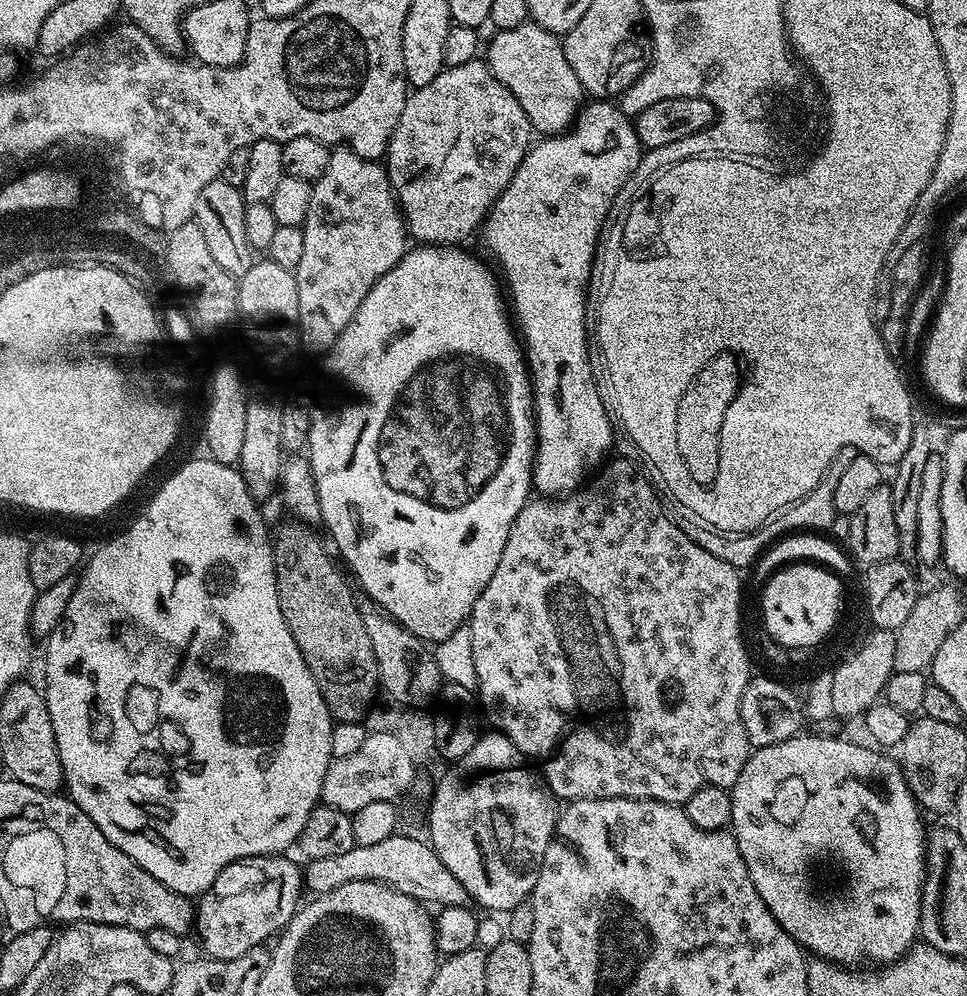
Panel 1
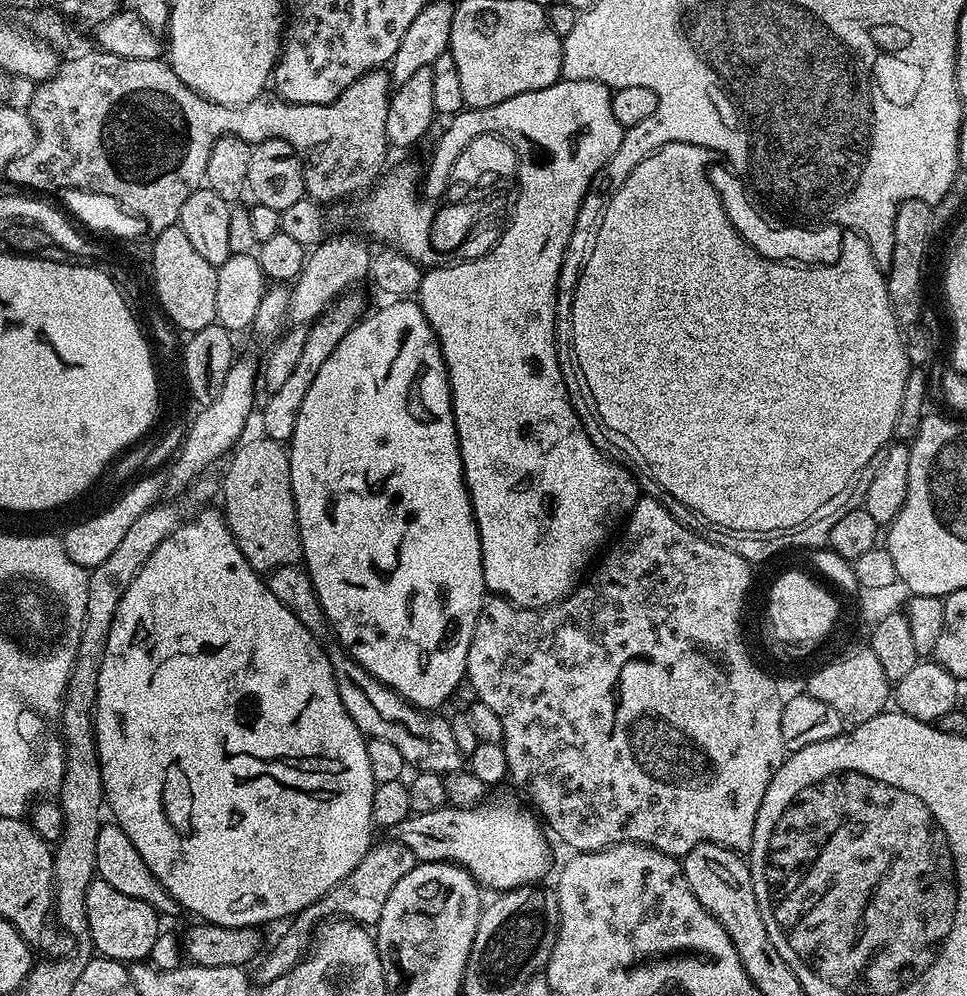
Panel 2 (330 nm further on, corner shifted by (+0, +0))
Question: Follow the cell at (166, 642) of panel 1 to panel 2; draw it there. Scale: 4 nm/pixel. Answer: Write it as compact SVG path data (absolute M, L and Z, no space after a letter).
M205 506L178 525L146 558L134 582L126 586L122 602L118 602L102 670L98 670L94 705L96 756L100 760L106 808L112 811L111 819L119 824L126 838L134 842L134 850L142 854L142 862L150 866L154 878L162 882L185 913L193 912L201 921L227 928L255 928L271 920L287 921L338 886L373 846L372 807L377 782L366 754L368 742L354 718L346 714L346 706L342 706L328 652L320 643L270 594L261 573L253 570L232 541L223 511L216 506Z

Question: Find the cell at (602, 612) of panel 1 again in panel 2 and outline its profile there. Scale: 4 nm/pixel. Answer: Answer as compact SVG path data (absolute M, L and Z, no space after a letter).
M648 494L641 495L637 500L623 521L622 531L615 537L615 540L611 547L603 553L603 556L605 555L604 561L602 561L602 556L599 563L591 569L591 572L593 571L592 577L589 580L587 577L583 582L577 584L575 590L565 600L559 600L557 604L551 604L545 608L520 608L502 596L493 595L491 598L485 599L478 614L478 622L474 626L474 634L470 638L470 650L466 654L466 684L472 687L472 692L476 695L475 699L479 703L490 706L490 710L494 710L494 714L498 714L498 718L502 722L503 745L508 759L508 774L511 783L516 783L536 803L537 809L535 808L535 811L539 813L548 828L552 827L553 833L551 832L551 835L553 837L556 835L562 843L569 844L572 850L597 852L610 847L611 844L645 844L667 856L682 858L690 850L694 850L694 846L714 842L727 848L733 848L738 853L747 853L751 849L754 838L754 818L758 818L758 806L762 806L762 798L766 798L766 786L770 786L773 774L783 766L786 759L786 749L782 742L782 710L779 709L776 692L773 692L773 685L765 680L764 676L759 675L756 668L752 668L752 665L748 663L744 652L741 651L740 640L737 640L737 612L739 612L741 592L744 591L748 582L748 570L745 568L744 562L738 559L739 554L733 551L725 552L724 549L715 545L712 538L691 532L666 505L659 504L654 497L648 496Z

